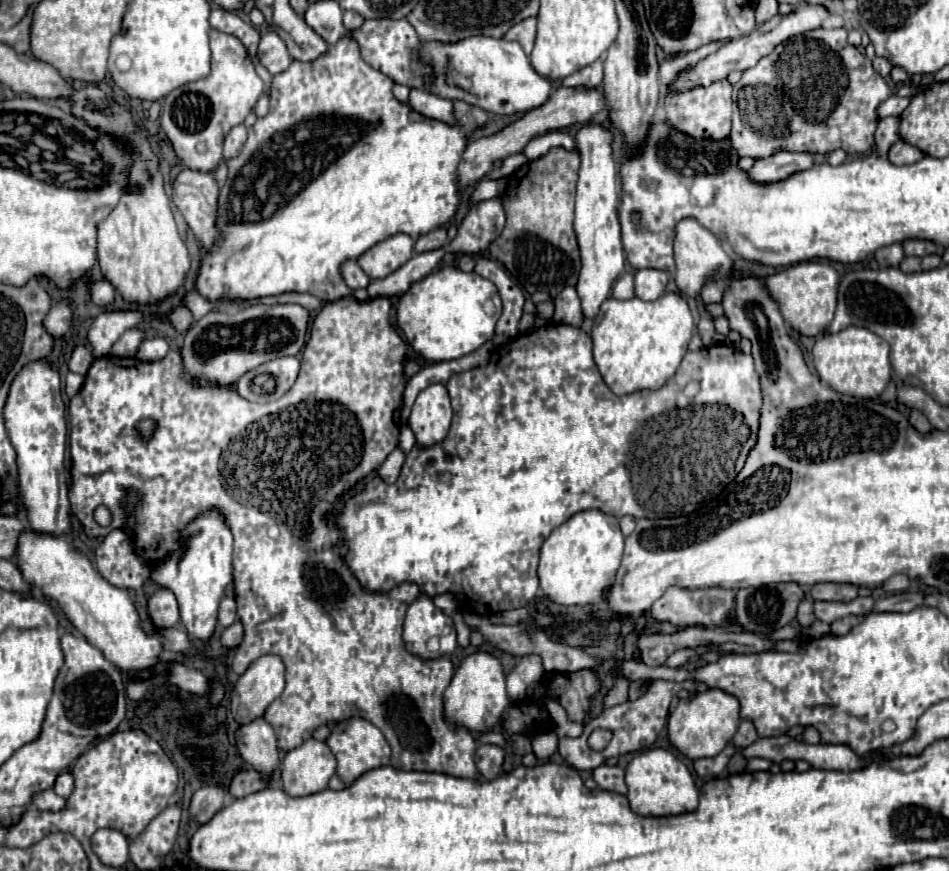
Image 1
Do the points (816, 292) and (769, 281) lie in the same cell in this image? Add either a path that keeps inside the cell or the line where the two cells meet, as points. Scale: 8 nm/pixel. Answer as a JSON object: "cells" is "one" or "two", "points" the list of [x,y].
{"cells":"one","points":[[803,301]]}

